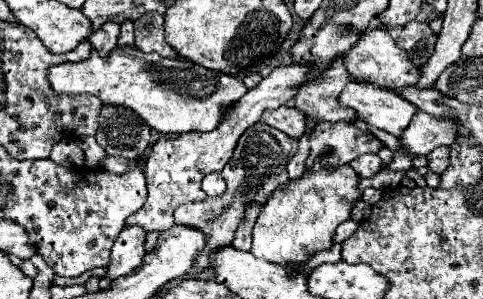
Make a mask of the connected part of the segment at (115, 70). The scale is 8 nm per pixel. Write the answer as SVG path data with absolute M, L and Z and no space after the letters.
M116 48L108 60L102 60L96 50L92 50L92 56L78 64L60 64L52 66L48 70L48 78L52 84L52 90L58 94L94 94L102 100L102 104L114 104L114 106L126 106L134 110L138 116L146 120L150 128L154 128L160 134L186 134L186 132L210 132L214 130L224 114L226 108L230 108L234 102L238 102L248 88L244 82L236 76L228 76L222 72L206 70L198 64L192 64L188 60L170 60L158 54L146 54L138 48Z

